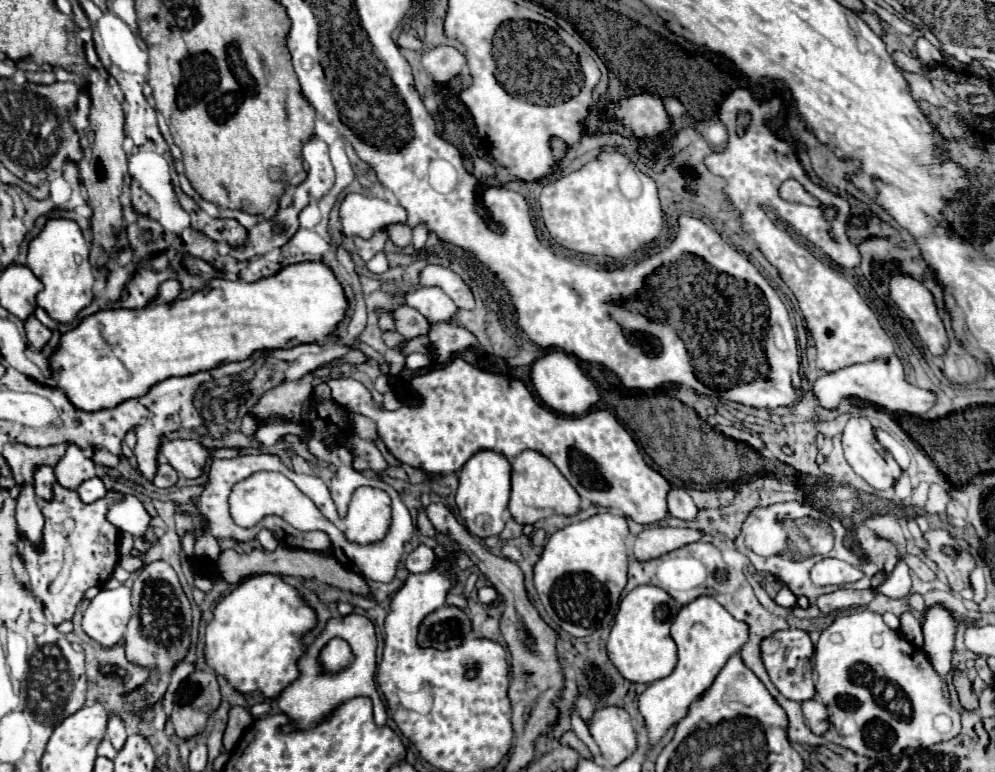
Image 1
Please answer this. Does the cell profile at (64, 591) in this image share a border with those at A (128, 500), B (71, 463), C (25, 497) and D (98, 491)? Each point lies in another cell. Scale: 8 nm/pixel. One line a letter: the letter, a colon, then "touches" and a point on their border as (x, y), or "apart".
A: touches (106, 514)
B: touches (65, 487)
C: touches (42, 528)
D: touches (92, 501)

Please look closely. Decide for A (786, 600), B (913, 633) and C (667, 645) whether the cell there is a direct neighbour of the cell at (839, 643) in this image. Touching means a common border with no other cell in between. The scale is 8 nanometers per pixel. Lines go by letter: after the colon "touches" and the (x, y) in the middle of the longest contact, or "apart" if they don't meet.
A: apart
B: touches (908, 641)
C: apart

